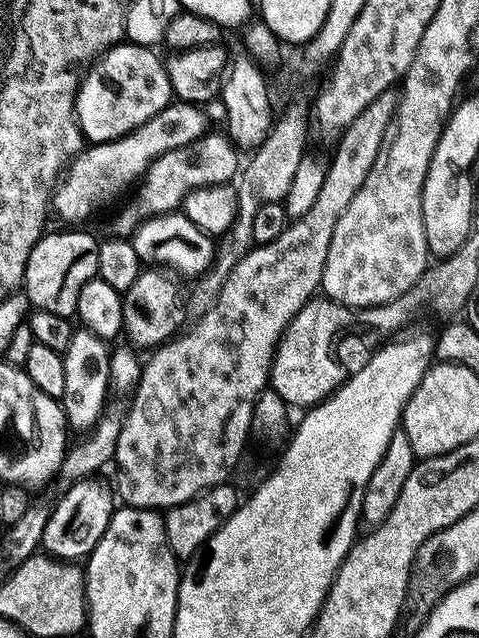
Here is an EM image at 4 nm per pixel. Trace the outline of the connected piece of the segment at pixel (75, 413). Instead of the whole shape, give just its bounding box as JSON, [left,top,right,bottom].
[61,329,112,435]

